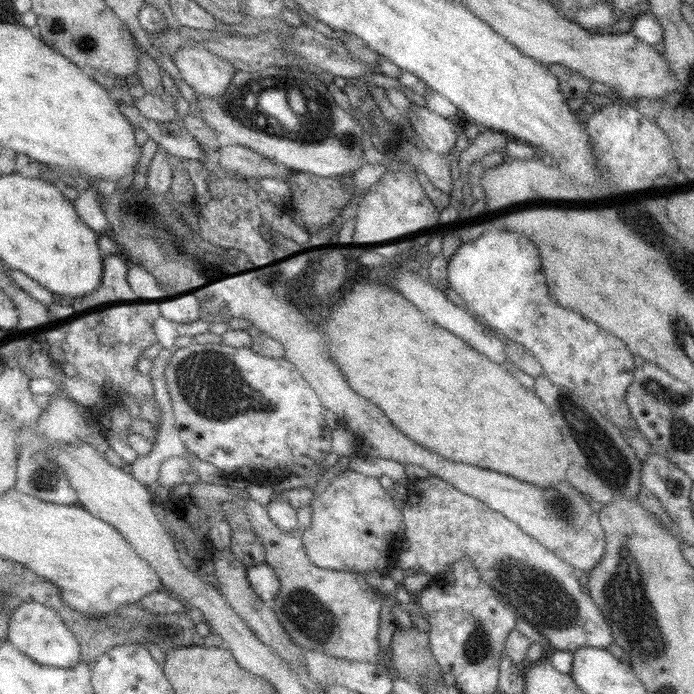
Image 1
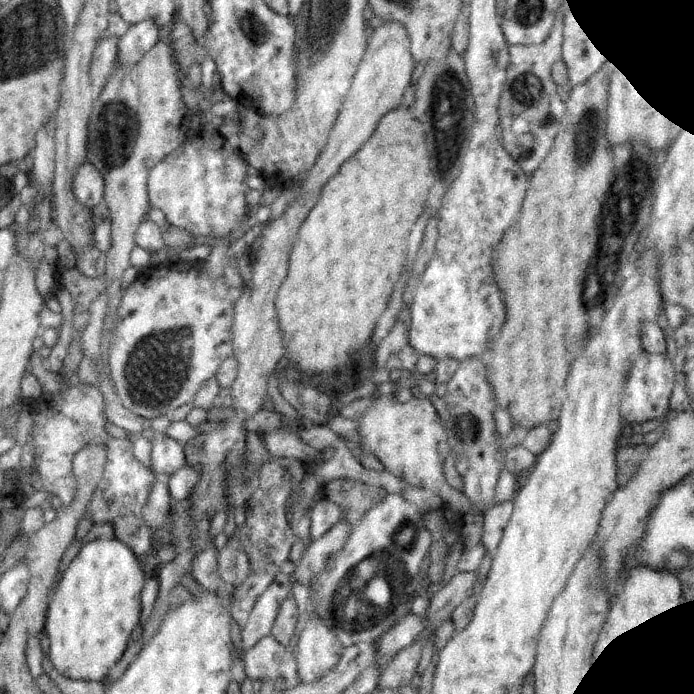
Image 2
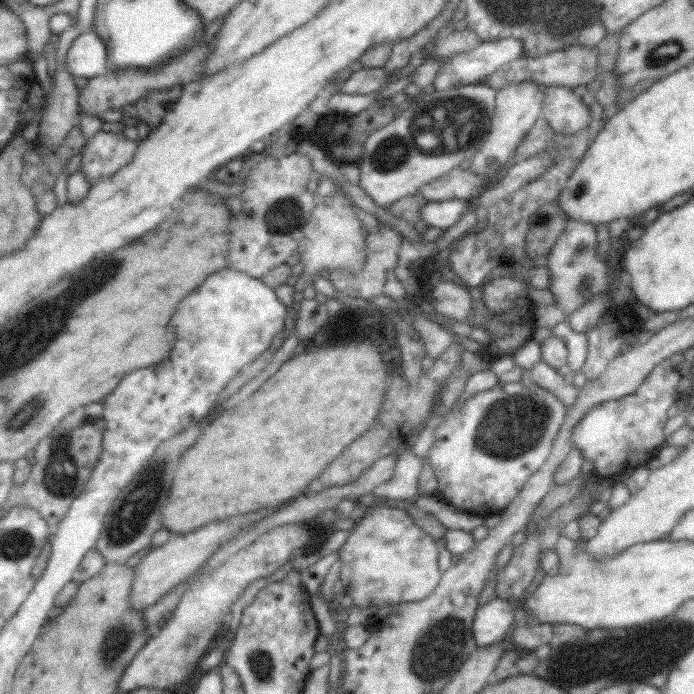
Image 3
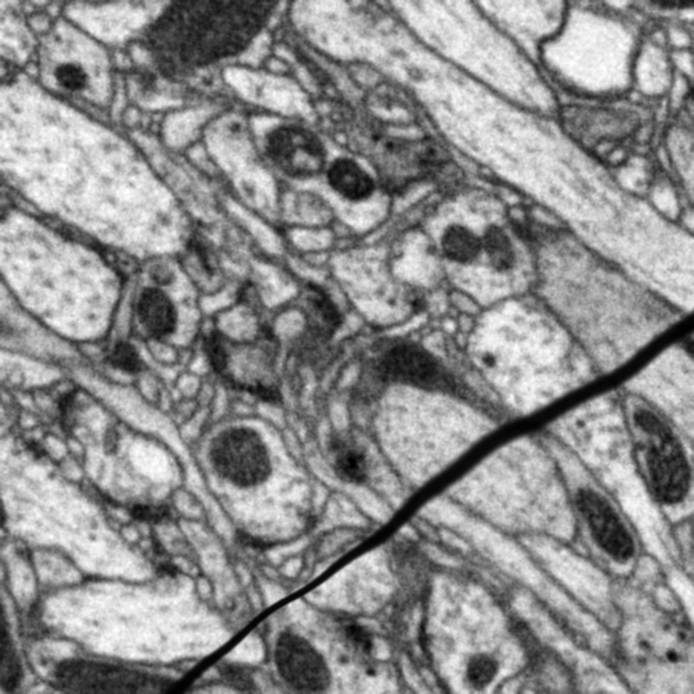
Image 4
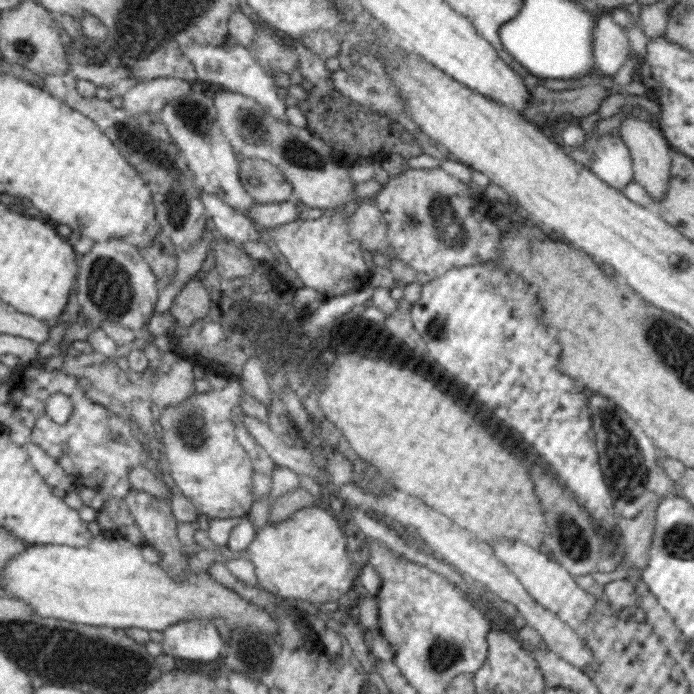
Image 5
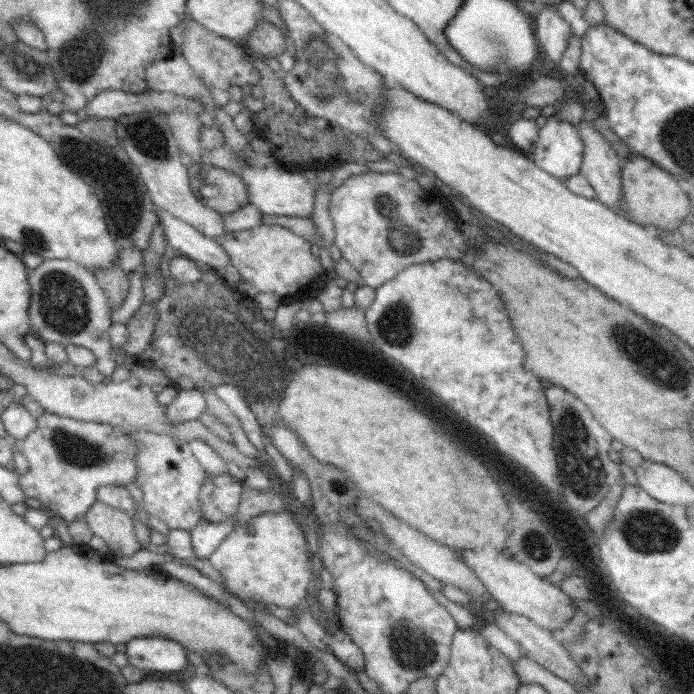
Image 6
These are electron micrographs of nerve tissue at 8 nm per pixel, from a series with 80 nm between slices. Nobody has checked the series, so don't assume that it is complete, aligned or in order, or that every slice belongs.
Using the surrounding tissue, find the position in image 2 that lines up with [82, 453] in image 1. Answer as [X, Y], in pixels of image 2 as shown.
[5, 384]

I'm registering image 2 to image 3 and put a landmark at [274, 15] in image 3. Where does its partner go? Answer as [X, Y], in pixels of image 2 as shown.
[576, 597]

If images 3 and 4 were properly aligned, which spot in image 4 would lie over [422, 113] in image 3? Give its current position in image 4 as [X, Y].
[318, 138]

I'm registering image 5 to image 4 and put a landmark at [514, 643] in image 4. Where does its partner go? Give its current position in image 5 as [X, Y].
[470, 635]

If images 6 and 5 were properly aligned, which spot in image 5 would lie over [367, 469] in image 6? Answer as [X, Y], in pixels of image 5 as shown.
[408, 467]

